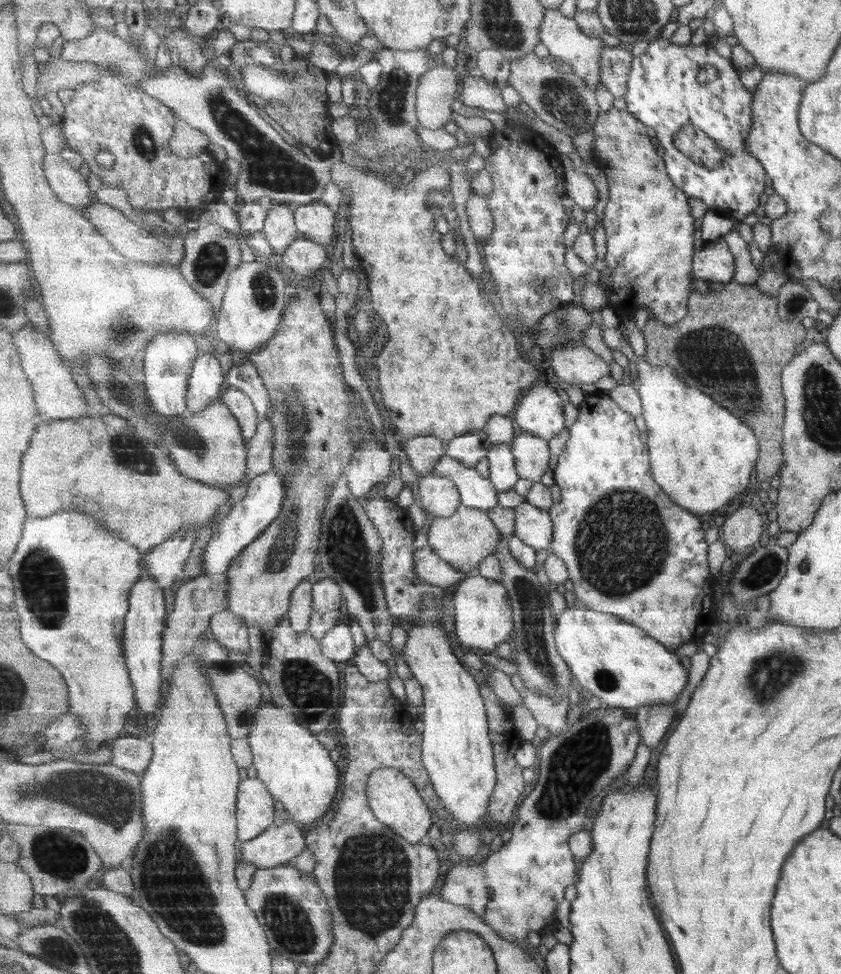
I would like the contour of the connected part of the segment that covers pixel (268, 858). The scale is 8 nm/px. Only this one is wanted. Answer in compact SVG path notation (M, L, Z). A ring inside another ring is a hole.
M287 821L280 826L273 824L261 836L240 844L242 860L256 864L259 869L275 868L293 863L307 846L306 837L297 822Z

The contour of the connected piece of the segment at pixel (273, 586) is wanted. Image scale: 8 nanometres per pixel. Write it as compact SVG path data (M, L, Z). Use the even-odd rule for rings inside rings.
M306 289L304 291L298 291L296 295L290 297L287 302L287 307L284 310L284 319L281 321L280 327L277 329L277 334L273 340L269 340L267 346L263 346L258 350L250 353L247 357L249 361L253 362L257 367L259 374L261 375L262 381L265 383L266 389L270 394L270 399L272 402L272 413L267 416L270 422L273 423L275 431L275 452L273 454L273 467L277 473L281 473L281 477L285 477L285 489L287 493L284 498L284 511L281 512L279 518L272 523L271 527L267 527L267 530L257 538L257 540L251 543L245 550L232 562L230 569L227 572L229 575L229 591L228 595L228 608L233 611L237 616L240 616L246 623L248 627L255 627L266 632L273 630L282 619L287 616L288 610L290 609L290 604L292 603L293 592L296 591L299 584L306 581L309 574L315 572L315 565L318 560L318 546L320 543L321 536L321 521L323 521L323 516L325 515L325 507L327 507L329 491L333 489L333 485L341 479L341 475L345 473L345 470L352 463L353 455L357 449L359 449L359 442L357 446L353 444L351 436L349 436L349 414L351 414L351 402L352 399L356 400L357 403L362 406L359 394L353 394L349 384L345 381L345 376L343 376L343 366L341 365L341 360L339 360L339 350L337 349L337 340L335 340L335 330L333 326L329 324L327 316L323 314L323 308L321 308L320 293L311 292L311 290Z

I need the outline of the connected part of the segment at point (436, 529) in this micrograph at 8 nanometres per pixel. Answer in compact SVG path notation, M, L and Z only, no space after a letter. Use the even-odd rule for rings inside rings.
M460 504L455 515L449 519L435 517L428 531L428 542L435 552L449 561L455 568L472 576L488 556L496 554L497 547L502 539L501 531L492 522L492 518L481 510Z

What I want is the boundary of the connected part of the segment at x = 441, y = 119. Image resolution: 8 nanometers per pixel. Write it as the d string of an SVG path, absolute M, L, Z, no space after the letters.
M446 65L429 69L422 77L417 91L417 118L421 126L431 130L443 129L451 122L453 100L459 92L459 74Z

